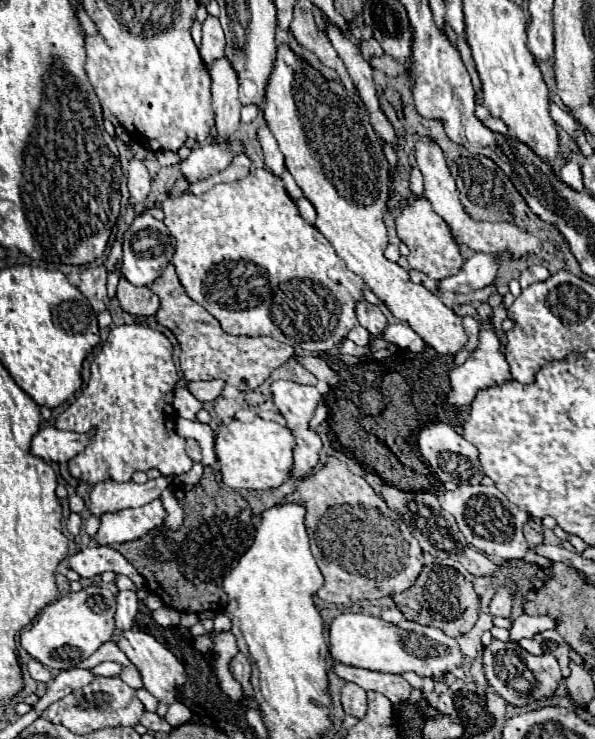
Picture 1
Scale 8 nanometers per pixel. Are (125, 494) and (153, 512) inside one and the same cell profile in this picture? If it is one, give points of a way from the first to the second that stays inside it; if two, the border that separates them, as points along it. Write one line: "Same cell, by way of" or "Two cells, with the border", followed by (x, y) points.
Two cells, with the border (100, 517), (105, 512), (118, 512), (125, 508), (139, 508), (139, 506), (148, 504), (151, 500), (159, 499)

